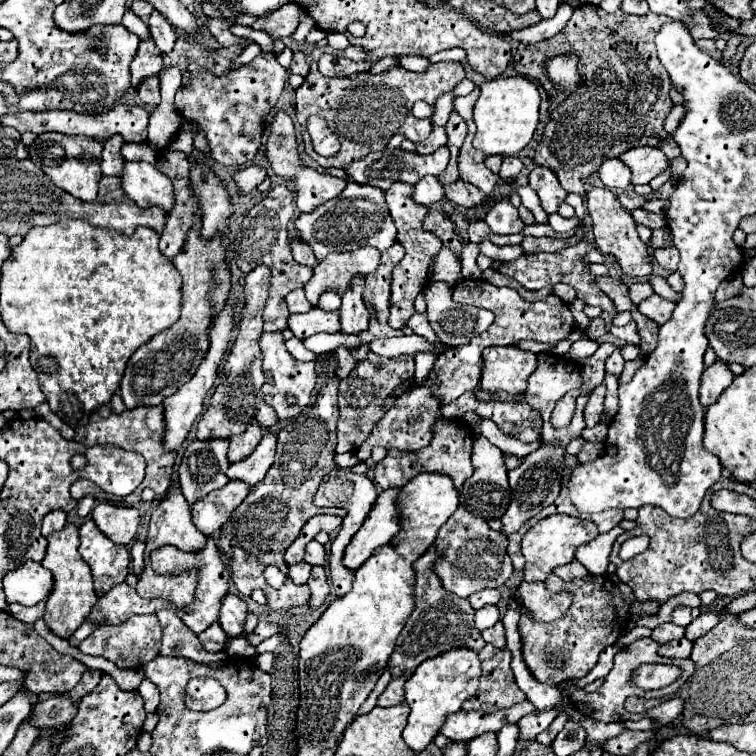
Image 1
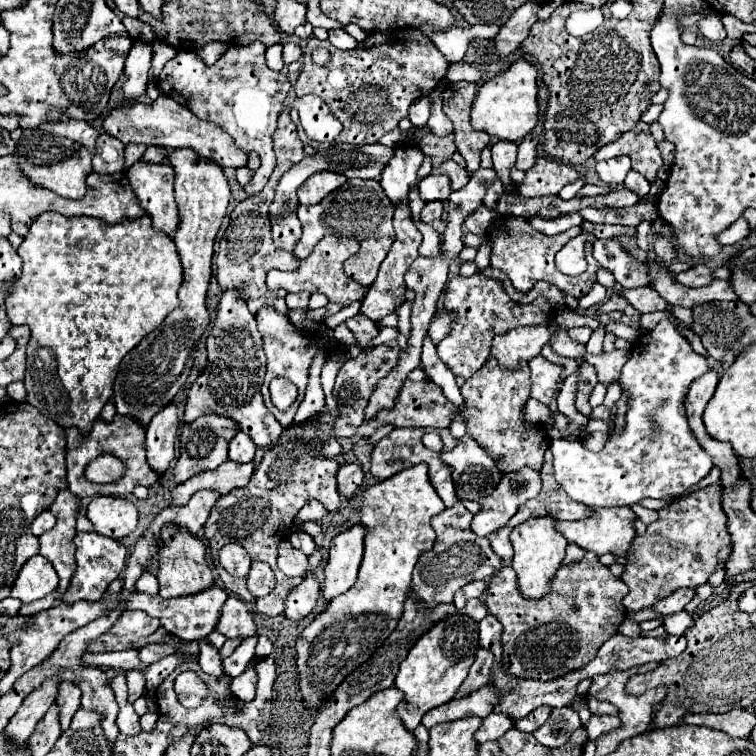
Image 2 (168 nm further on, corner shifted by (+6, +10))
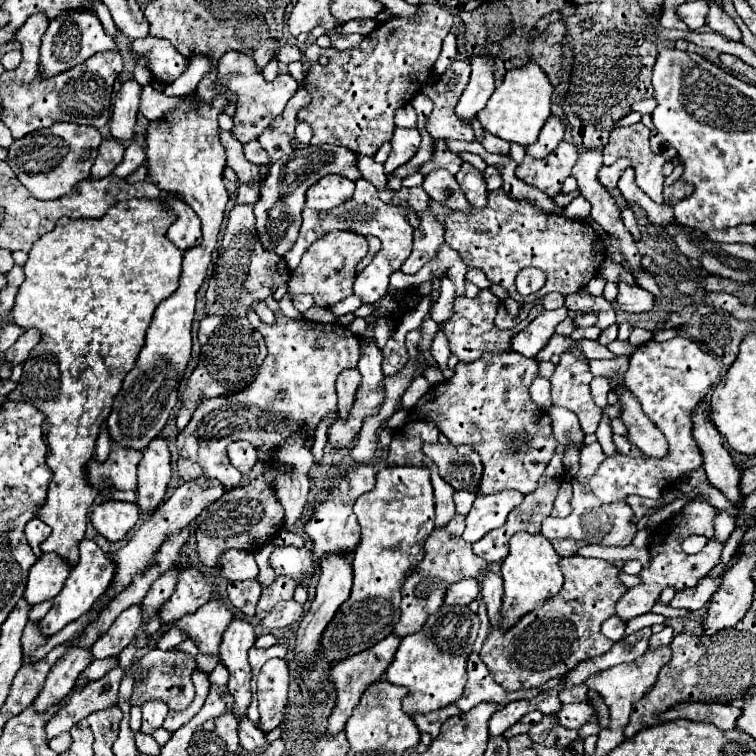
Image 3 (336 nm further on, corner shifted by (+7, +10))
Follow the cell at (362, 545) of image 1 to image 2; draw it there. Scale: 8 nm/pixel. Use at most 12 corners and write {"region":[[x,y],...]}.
{"region":[[365,526],[333,538],[325,566],[325,600],[355,584]]}

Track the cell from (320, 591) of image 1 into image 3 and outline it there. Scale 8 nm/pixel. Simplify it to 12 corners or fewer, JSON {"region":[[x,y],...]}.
{"region":[[296,600],[276,604],[260,624],[266,630],[286,628],[302,618]]}

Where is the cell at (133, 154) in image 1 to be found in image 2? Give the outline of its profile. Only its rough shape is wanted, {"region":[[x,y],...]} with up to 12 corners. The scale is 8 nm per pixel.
{"region":[[125,144],[125,168],[141,160],[145,144]]}

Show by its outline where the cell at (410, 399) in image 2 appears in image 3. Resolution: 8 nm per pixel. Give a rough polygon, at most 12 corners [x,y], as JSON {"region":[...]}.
{"region":[[518,352],[458,362],[412,408],[482,456],[482,496],[534,492],[556,450]]}

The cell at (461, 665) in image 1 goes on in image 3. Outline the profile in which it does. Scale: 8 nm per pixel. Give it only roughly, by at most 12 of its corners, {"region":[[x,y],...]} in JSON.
{"region":[[442,606],[388,666],[404,712],[456,702],[480,620]]}

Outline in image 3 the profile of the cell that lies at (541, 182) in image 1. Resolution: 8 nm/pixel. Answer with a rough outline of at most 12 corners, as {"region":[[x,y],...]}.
{"region":[[560,142],[552,154],[526,156],[516,176],[554,198],[576,164],[578,148]]}

